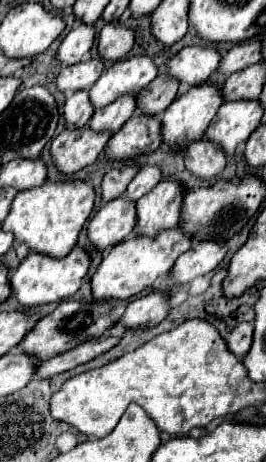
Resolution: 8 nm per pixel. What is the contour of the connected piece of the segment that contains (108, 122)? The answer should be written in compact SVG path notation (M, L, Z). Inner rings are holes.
M125 96L125 100L117 100L117 104L109 104L107 108L95 110L89 120L89 128L93 132L111 132L115 134L135 112L135 96Z

